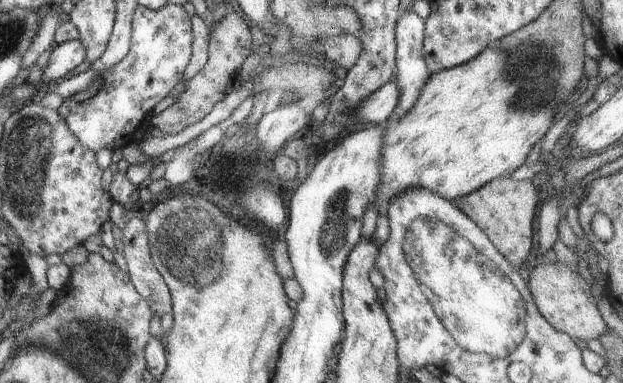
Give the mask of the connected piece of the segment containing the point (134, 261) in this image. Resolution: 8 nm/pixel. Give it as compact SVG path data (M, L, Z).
M139 218L125 223L124 250L128 273L138 293L148 302L153 314L163 318L172 313L171 293L162 275L152 261L146 224Z

